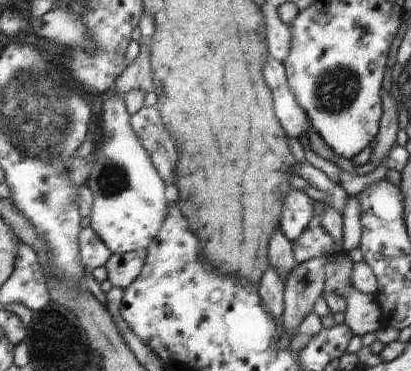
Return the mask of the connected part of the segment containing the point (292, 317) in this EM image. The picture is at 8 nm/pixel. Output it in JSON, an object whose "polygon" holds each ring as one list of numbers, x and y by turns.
{"polygon":[[330,257,311,258,295,266,284,281,284,332,292,337,301,322,313,312,315,301,322,295,326,278,324,265]]}

